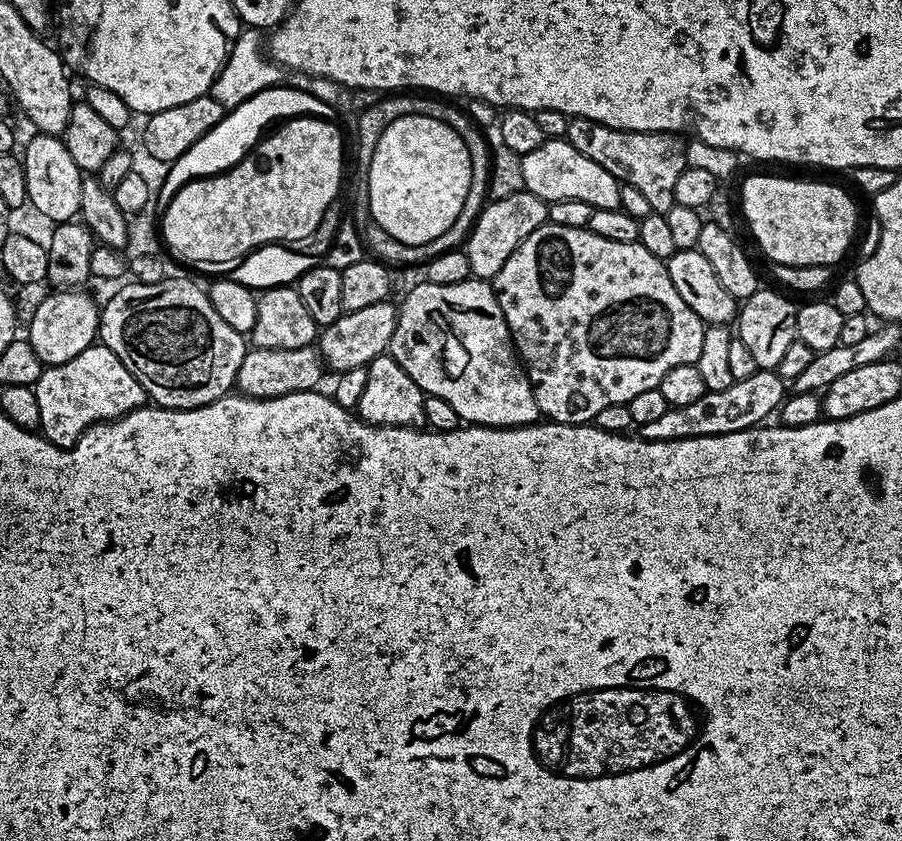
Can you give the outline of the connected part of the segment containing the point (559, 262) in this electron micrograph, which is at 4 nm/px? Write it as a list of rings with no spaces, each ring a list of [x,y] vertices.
[[[546,222],[542,227],[534,229],[516,247],[514,254],[506,258],[506,266],[502,266],[502,270],[498,270],[494,278],[494,287],[498,306],[502,306],[506,326],[512,335],[512,347],[516,349],[524,366],[524,373],[534,390],[534,402],[538,402],[541,417],[553,424],[591,424],[595,421],[598,410],[603,410],[605,406],[628,404],[634,394],[660,387],[662,378],[666,378],[666,373],[674,370],[674,366],[695,364],[698,354],[702,354],[702,334],[706,327],[704,321],[698,318],[698,314],[694,314],[694,310],[690,310],[690,306],[686,306],[686,302],[682,302],[678,290],[674,290],[667,263],[654,258],[654,254],[650,254],[650,250],[643,248],[639,242],[609,242],[607,238],[598,238],[598,234],[589,232],[587,228],[571,228]]]

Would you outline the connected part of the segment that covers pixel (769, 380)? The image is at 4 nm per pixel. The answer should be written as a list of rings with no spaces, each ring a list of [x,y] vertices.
[[[758,370],[750,374],[750,378],[733,380],[732,385],[721,392],[702,394],[698,402],[690,402],[690,406],[668,408],[666,414],[658,418],[658,422],[646,422],[639,425],[638,435],[642,440],[654,442],[670,442],[686,438],[702,438],[718,434],[734,434],[747,428],[763,425],[767,416],[775,417],[781,404],[786,399],[786,382],[774,370]]]

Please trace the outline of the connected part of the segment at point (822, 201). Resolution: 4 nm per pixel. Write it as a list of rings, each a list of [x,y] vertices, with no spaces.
[[[748,176],[744,180],[744,189],[742,189],[740,192],[740,200],[742,203],[744,203],[744,216],[746,219],[748,219],[748,228],[750,231],[752,231],[752,236],[754,239],[756,239],[756,244],[761,248],[762,251],[765,252],[766,255],[769,256],[769,261],[771,261],[772,264],[789,264],[790,266],[814,266],[815,264],[826,264],[832,266],[835,265],[835,260],[840,260],[844,255],[847,254],[848,247],[850,247],[852,244],[852,235],[854,235],[856,232],[856,204],[836,184],[823,184],[823,182],[820,180],[791,180],[791,178],[788,176]]]

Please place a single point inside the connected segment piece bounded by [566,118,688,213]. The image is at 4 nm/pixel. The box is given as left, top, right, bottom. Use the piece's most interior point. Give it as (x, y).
(651, 162)

